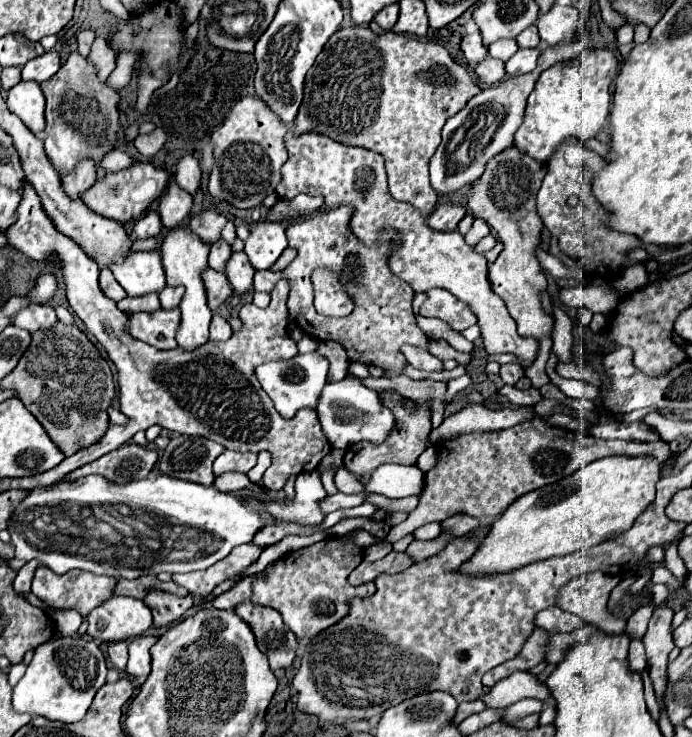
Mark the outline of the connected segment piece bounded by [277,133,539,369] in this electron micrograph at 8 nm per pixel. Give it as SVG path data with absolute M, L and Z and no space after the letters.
M319 133L289 135L287 151L289 159L281 169L281 183L277 185L277 195L281 199L307 193L321 195L325 199L323 209L331 209L337 205L353 205L355 213L351 219L351 231L365 245L373 245L377 239L377 231L381 231L383 227L397 229L401 245L393 251L389 259L391 271L399 279L409 283L411 289L417 293L429 291L433 287L451 291L457 299L469 303L471 309L477 313L481 337L489 355L511 353L517 357L523 369L533 365L539 343L535 337L521 337L517 333L515 321L511 319L503 299L491 289L487 275L487 259L475 253L459 231L433 231L421 211L417 211L409 203L395 201L387 189L385 165L379 153L363 147L349 147L331 141L329 137Z

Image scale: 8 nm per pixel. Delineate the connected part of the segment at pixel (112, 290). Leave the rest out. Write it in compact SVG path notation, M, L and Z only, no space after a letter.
M103 267L103 269L101 269L101 273L99 273L99 285L101 285L103 293L105 293L109 299L113 299L115 303L121 301L121 299L127 295L125 289L121 289L121 285L117 285L117 281L115 281L115 277L113 277L113 273L111 273L109 267Z

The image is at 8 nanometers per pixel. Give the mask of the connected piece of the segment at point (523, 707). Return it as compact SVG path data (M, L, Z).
M533 697L531 699L521 699L521 701L517 701L517 703L513 703L505 709L503 719L515 721L515 719L521 719L521 717L531 715L531 713L541 713L541 709L543 709L541 699L533 699Z

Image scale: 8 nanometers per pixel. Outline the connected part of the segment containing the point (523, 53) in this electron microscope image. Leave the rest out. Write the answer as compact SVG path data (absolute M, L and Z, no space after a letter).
M519 49L507 63L505 71L507 75L523 75L535 69L537 57L541 55L541 49Z

